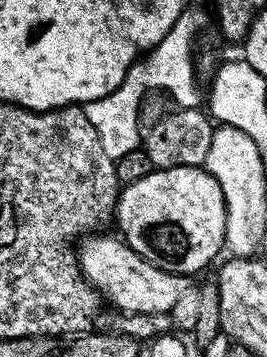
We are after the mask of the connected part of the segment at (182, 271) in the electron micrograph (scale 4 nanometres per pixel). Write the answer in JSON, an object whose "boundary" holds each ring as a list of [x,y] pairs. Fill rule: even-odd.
{"boundary":[[[205,166],[155,169],[119,190],[117,223],[121,238],[144,261],[173,275],[193,277],[217,257],[226,242],[224,193]]]}

